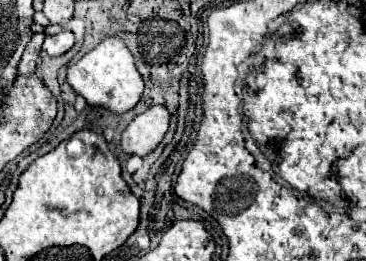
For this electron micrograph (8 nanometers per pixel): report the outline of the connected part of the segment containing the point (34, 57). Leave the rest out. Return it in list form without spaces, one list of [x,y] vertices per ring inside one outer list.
[[[34,33],[34,35],[32,35],[32,39],[30,39],[30,43],[26,45],[24,55],[22,55],[20,63],[18,63],[18,75],[30,75],[30,73],[34,73],[44,37],[46,37],[44,33]]]

